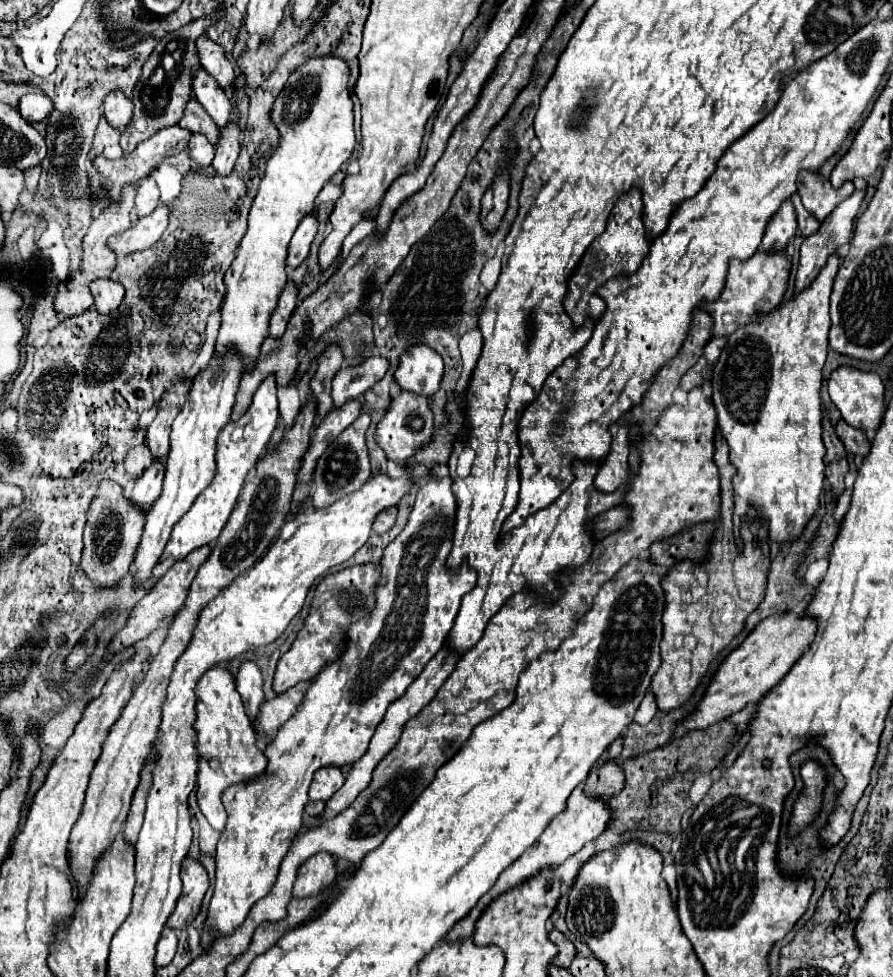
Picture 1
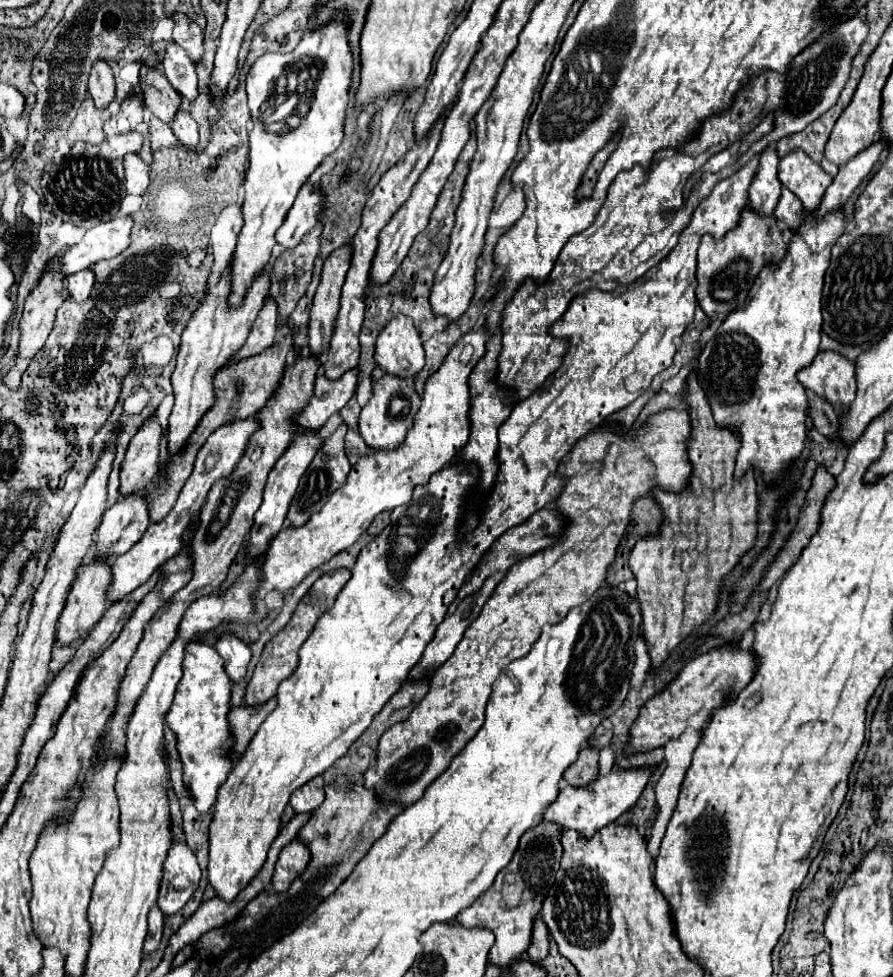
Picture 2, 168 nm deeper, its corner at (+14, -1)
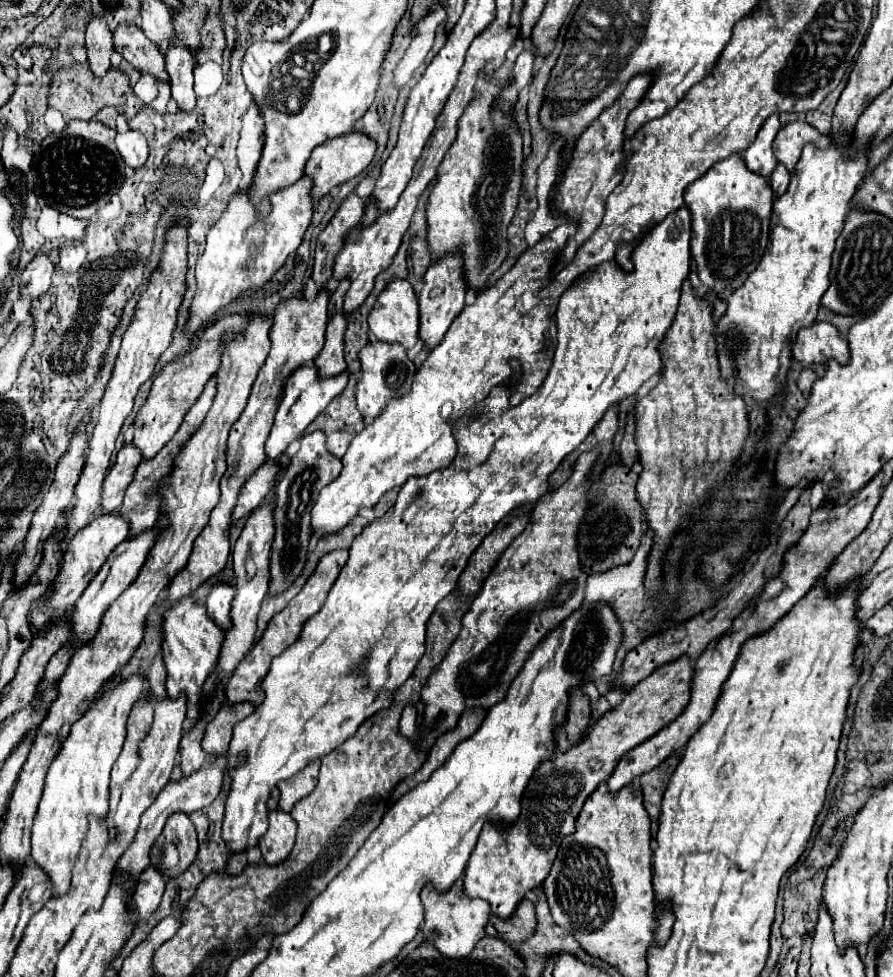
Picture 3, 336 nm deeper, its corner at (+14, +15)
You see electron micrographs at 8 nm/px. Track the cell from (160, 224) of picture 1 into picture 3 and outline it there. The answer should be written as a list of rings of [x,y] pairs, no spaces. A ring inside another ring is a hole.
[[[49,254],[35,256],[21,274],[21,284],[19,284],[21,298],[25,296],[33,300],[41,298],[41,294],[47,292],[47,288],[51,286],[51,272],[53,272],[53,262]]]

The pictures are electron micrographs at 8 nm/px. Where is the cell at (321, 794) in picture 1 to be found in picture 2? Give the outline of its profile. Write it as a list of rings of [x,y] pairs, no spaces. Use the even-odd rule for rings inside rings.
[[[317,776],[313,780],[309,780],[303,788],[297,788],[291,796],[291,806],[297,812],[311,812],[317,806],[321,806],[325,798],[325,790],[323,790],[323,778]]]

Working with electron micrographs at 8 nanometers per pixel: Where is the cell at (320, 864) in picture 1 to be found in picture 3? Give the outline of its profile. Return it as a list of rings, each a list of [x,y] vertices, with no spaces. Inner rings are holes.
[[[283,810],[269,812],[269,828],[259,840],[263,860],[267,864],[281,864],[281,860],[285,860],[285,856],[289,856],[289,852],[293,850],[295,832],[297,824],[289,814],[285,814]]]

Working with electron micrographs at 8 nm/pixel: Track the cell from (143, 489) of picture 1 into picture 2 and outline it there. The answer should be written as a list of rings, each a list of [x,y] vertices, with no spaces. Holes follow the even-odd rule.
[[[143,492],[119,498],[105,514],[95,540],[95,556],[125,554],[149,526],[149,506]]]

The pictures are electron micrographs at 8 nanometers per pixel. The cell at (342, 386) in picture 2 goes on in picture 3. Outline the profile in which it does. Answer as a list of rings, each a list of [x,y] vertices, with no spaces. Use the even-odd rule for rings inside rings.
[[[301,366],[301,368],[297,368],[289,376],[289,380],[285,384],[285,398],[281,400],[281,404],[277,408],[271,434],[269,434],[267,442],[265,442],[265,454],[267,454],[267,458],[271,458],[271,460],[279,458],[285,452],[285,448],[289,446],[289,442],[293,442],[297,436],[301,436],[303,430],[327,408],[327,404],[337,394],[343,392],[347,380],[349,380],[347,372],[343,372],[339,376],[333,376],[333,378],[327,378],[327,380],[319,380],[319,374],[317,374],[315,366]]]

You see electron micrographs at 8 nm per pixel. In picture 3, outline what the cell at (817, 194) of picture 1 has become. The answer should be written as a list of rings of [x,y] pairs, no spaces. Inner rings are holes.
[[[791,122],[791,124],[783,126],[777,132],[775,142],[773,142],[773,150],[775,150],[777,160],[781,164],[785,164],[785,168],[789,172],[793,172],[793,168],[795,168],[799,156],[801,156],[801,150],[803,150],[805,142],[813,142],[819,148],[829,146],[829,138],[825,134],[817,132],[807,122]]]

